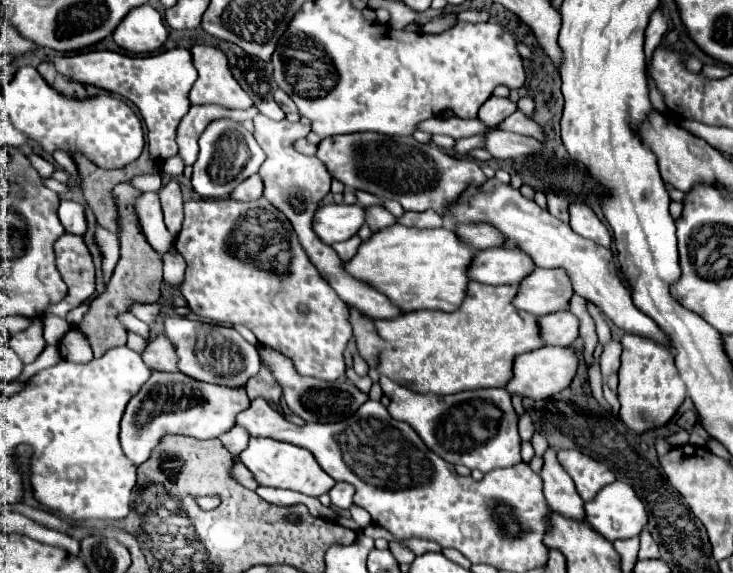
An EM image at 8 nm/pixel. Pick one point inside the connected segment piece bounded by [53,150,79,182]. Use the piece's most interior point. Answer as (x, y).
(63, 160)

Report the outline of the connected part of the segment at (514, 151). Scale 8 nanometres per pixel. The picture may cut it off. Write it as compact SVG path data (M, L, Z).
M492 130L484 138L484 150L488 150L494 158L514 158L522 154L534 154L542 144L536 138L514 134L514 132L502 132Z

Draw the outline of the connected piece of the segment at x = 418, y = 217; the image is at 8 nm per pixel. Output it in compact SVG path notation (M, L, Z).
M432 210L426 212L404 212L402 218L398 218L402 226L412 226L412 228L438 228L444 226L444 220L434 214Z

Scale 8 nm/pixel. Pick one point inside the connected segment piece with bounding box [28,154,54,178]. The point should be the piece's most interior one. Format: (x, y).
(45, 169)

